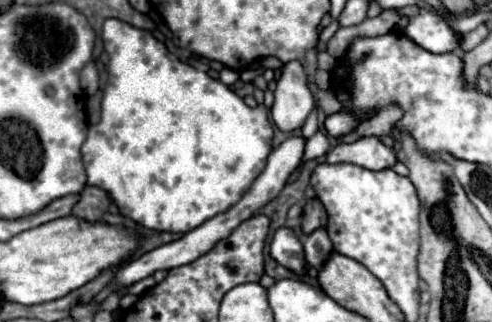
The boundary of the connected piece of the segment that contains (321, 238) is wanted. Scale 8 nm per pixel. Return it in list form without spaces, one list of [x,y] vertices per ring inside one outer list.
[[[317,229],[311,235],[307,235],[303,247],[305,247],[307,263],[317,271],[325,265],[325,261],[333,253],[333,243],[331,243],[331,239],[329,239],[325,229]]]

